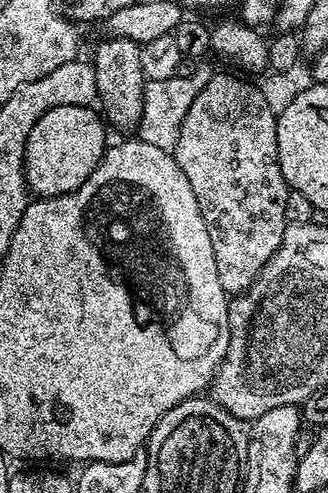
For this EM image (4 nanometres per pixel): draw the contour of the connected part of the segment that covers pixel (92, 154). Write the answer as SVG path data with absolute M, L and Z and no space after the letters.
M60 106L47 111L34 124L34 129L27 136L27 145L24 147L24 176L29 191L39 199L58 197L62 194L72 193L88 180L90 174L100 164L104 156L104 149L108 146L106 141L105 121L93 107L86 106Z

